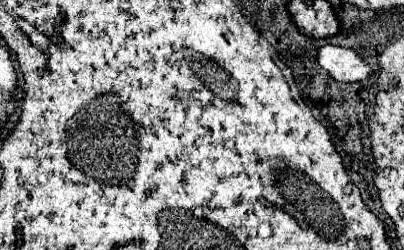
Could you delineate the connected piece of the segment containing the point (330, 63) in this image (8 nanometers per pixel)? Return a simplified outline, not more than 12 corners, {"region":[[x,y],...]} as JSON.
{"region":[[325,45],[317,63],[345,83],[373,75],[371,65],[349,47]]}

